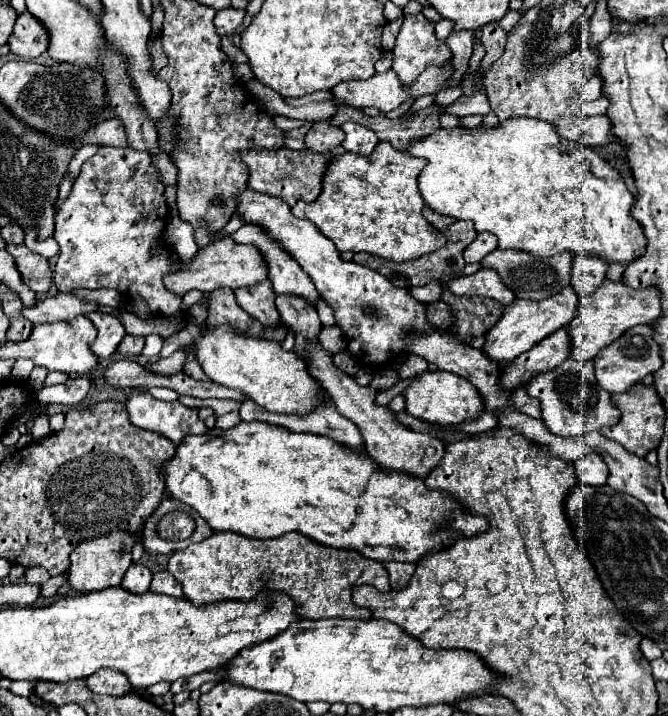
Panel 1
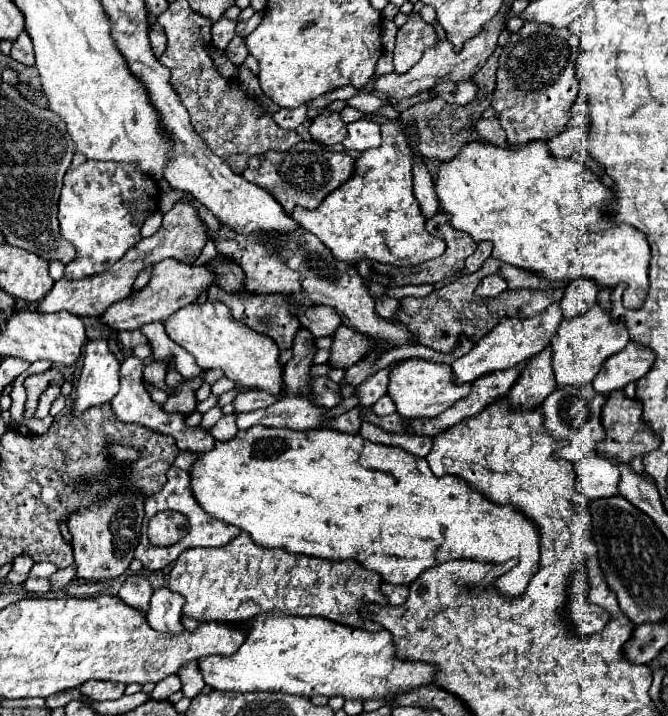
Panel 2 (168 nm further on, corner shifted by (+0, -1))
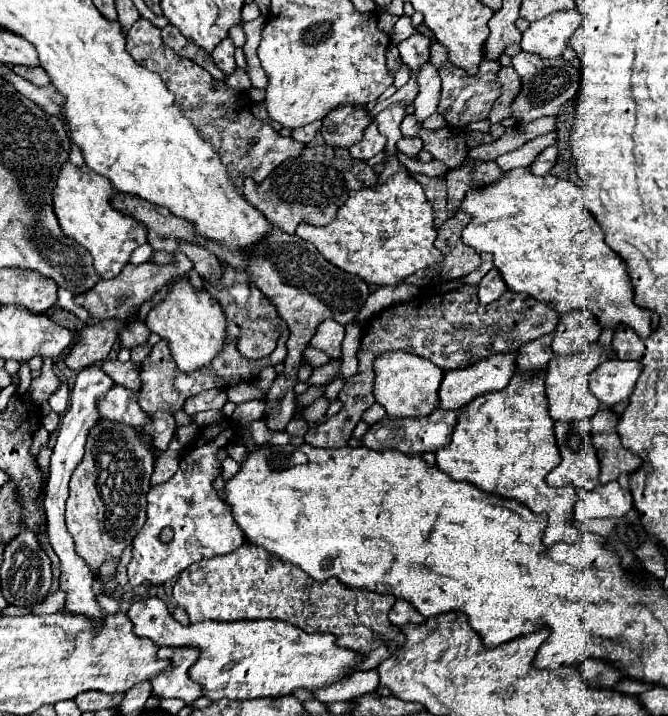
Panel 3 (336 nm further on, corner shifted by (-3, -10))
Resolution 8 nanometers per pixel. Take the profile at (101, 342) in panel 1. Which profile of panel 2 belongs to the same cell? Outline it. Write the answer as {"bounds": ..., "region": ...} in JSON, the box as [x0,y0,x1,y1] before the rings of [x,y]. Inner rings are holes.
{"bounds":[73,339,119,417],"region":[[[105,339],[89,341],[83,351],[83,367],[75,385],[73,417],[79,417],[89,407],[103,405],[115,397],[119,389],[119,361],[107,347]]]}

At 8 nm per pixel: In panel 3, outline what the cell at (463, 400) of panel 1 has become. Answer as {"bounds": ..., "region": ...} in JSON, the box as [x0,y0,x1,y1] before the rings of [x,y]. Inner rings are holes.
{"bounds":[374,352,444,416],"region":[[[386,352],[376,358],[376,388],[374,398],[386,408],[390,416],[428,416],[438,406],[438,390],[444,372],[436,368],[430,360],[410,354],[410,352]]]}

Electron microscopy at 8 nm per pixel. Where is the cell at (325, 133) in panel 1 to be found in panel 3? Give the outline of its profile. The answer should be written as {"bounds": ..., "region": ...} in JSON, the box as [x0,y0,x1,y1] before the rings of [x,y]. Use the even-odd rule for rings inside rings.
{"bounds":[320,106,372,148],"region":[[[342,106],[322,120],[320,134],[332,148],[350,148],[362,138],[362,132],[370,122],[372,118],[364,106]]]}

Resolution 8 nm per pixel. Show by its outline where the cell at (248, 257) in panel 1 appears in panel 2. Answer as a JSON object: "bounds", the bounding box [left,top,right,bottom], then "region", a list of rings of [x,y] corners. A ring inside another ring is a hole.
{"bounds":[99,261,215,331],"region":[[[163,261],[161,265],[153,267],[153,275],[143,289],[113,303],[99,317],[99,321],[101,321],[101,325],[107,325],[115,331],[125,331],[125,329],[133,331],[133,329],[139,329],[153,321],[165,321],[165,317],[169,317],[177,309],[197,301],[199,293],[207,291],[209,285],[213,285],[213,283],[215,283],[215,277],[213,277],[213,271],[209,271],[209,265],[193,267],[193,265],[177,265],[177,261]]]}

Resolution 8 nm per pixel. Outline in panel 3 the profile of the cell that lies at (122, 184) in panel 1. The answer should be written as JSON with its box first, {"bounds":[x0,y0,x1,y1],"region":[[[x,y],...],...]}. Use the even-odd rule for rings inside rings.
{"bounds":[52,162,148,280],"region":[[[72,162],[62,166],[52,192],[54,212],[62,232],[92,254],[96,272],[106,280],[120,274],[120,270],[126,266],[126,256],[130,256],[140,242],[146,242],[148,234],[148,226],[140,226],[136,218],[128,218],[128,214],[120,214],[120,210],[112,206],[112,194],[116,194],[116,190],[108,178],[88,170],[88,166],[74,166]]]}

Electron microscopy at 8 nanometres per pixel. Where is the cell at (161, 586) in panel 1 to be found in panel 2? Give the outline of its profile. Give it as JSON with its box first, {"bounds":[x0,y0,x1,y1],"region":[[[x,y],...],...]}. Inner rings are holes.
{"bounds":[147,589,185,635],"region":[[[157,589],[151,597],[151,609],[147,613],[147,623],[159,633],[179,635],[185,631],[181,623],[181,609],[185,599],[169,589]]]}

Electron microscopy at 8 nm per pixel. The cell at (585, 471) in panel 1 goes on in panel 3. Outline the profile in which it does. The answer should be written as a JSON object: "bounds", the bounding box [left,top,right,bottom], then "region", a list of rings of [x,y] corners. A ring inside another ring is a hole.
{"bounds":[574,484,632,522],"region":[[[598,484],[594,490],[576,490],[574,518],[588,522],[594,518],[622,518],[632,508],[632,492],[620,484]]]}

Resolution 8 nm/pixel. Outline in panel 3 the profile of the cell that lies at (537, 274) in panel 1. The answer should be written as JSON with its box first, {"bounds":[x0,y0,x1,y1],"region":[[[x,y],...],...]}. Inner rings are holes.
{"bounds":[304,286,560,448],"region":[[[460,286],[456,292],[436,294],[424,300],[412,300],[406,304],[396,304],[386,308],[384,312],[370,318],[368,326],[364,326],[364,338],[358,350],[360,370],[354,378],[348,378],[338,398],[344,408],[340,414],[328,418],[322,426],[312,426],[304,440],[316,448],[342,448],[348,444],[354,426],[358,424],[364,410],[368,410],[374,400],[374,362],[384,352],[412,352],[428,358],[442,370],[464,368],[472,362],[488,358],[496,352],[512,352],[522,344],[528,344],[544,334],[554,332],[560,316],[548,306],[548,302],[536,302],[526,294],[506,292],[500,300],[490,306],[480,306],[476,298],[476,286]]]}

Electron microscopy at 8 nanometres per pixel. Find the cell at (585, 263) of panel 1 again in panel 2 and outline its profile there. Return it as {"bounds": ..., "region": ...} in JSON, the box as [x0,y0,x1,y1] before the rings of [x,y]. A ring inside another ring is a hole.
{"bounds":[561,277,597,321],"region":[[[587,277],[569,283],[565,289],[565,297],[561,299],[563,319],[569,321],[573,317],[585,315],[589,307],[597,303],[597,291],[597,285],[593,285],[593,281],[589,281]]]}

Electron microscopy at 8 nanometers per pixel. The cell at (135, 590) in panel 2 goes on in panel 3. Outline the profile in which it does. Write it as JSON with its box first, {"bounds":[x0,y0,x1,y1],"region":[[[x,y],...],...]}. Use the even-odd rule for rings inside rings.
{"bounds":[128,598,364,700],"region":[[[146,598],[142,602],[134,602],[128,610],[128,618],[134,624],[134,632],[142,638],[150,638],[156,646],[198,646],[200,658],[190,668],[190,680],[202,686],[202,694],[210,700],[212,696],[226,696],[230,700],[250,700],[262,698],[266,694],[286,696],[294,694],[300,688],[316,690],[326,688],[330,684],[340,682],[350,676],[364,658],[360,658],[354,650],[344,650],[336,646],[336,636],[332,634],[306,634],[304,630],[292,626],[284,620],[236,620],[236,622],[198,622],[190,626],[182,626],[172,618],[166,604],[160,598]]]}

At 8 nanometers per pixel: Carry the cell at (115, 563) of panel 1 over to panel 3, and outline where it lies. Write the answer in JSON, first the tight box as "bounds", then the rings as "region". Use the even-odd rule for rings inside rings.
{"bounds":[66,418,154,576],"region":[[[102,418],[98,426],[90,430],[84,460],[76,466],[72,480],[70,480],[70,498],[66,502],[66,526],[74,538],[76,552],[86,562],[86,566],[94,572],[94,576],[98,576],[98,570],[106,562],[108,556],[118,560],[124,548],[134,542],[138,530],[144,526],[146,494],[150,488],[152,472],[154,472],[154,454],[140,442],[134,428]]]}

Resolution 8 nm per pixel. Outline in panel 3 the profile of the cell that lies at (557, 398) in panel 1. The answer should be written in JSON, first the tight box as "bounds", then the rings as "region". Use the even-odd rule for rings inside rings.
{"bounds":[546,422,600,490],"region":[[[556,422],[556,444],[562,462],[546,476],[550,486],[572,484],[592,490],[598,486],[600,460],[592,446],[590,434],[580,432],[580,422]]]}

